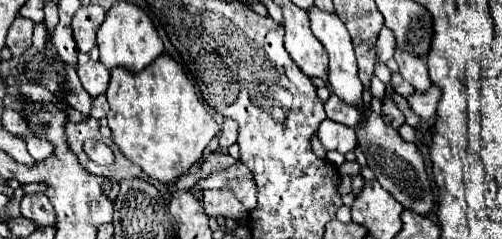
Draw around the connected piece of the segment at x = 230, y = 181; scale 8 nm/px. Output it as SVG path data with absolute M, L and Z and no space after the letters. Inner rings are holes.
M237 161L235 165L231 165L225 171L207 175L205 179L197 181L195 191L205 191L205 189L231 189L235 193L235 197L243 203L243 207L247 211L253 210L257 205L257 185L255 179L251 175L251 171Z

